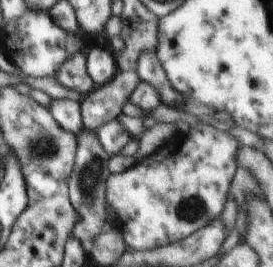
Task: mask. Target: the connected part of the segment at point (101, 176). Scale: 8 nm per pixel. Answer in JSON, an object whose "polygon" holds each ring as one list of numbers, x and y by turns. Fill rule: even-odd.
{"polygon":[[81,127,79,136,76,136,78,143,76,146,76,157,72,175,69,182,70,201,79,216,79,222,73,228,73,235,80,240,86,248,93,242,95,236,99,236,108,227,106,216,107,196,105,196,105,186,110,175,108,169,110,156,101,146,98,136]]}

